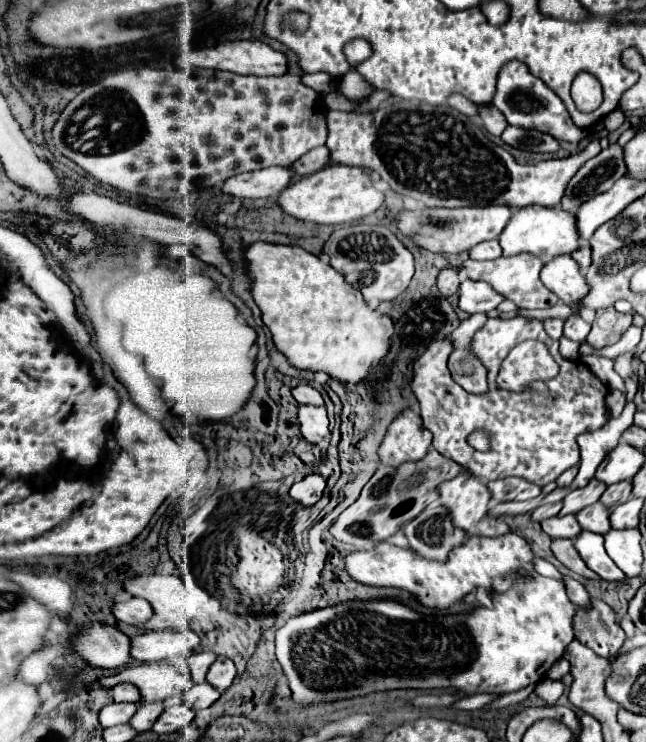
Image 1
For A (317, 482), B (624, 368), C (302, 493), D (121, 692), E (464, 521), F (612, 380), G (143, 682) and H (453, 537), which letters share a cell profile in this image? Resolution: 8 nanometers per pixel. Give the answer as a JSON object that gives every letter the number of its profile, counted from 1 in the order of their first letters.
{"A":1,"B":2,"C":1,"D":3,"E":4,"F":5,"G":6,"H":7}

